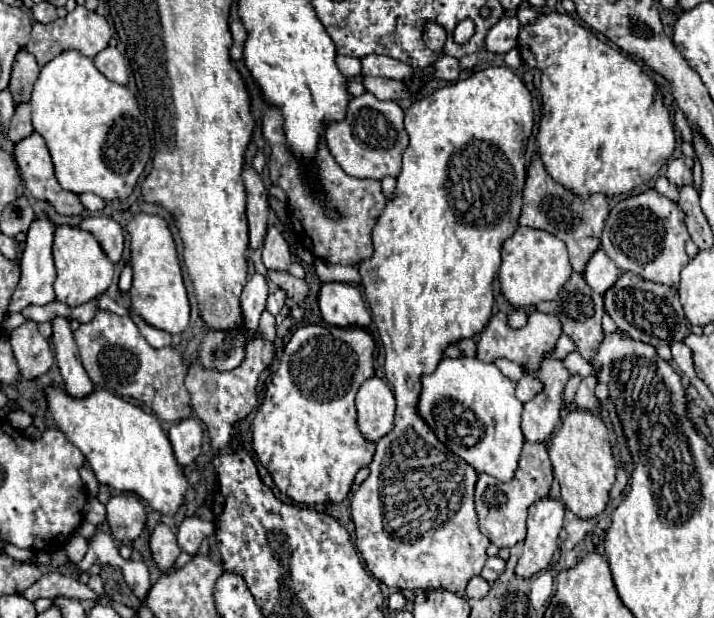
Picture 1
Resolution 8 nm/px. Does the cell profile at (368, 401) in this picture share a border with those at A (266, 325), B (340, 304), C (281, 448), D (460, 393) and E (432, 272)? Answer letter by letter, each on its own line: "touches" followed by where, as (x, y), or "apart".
A: apart
B: apart
C: touches (357, 412)
D: apart
E: touches (395, 407)

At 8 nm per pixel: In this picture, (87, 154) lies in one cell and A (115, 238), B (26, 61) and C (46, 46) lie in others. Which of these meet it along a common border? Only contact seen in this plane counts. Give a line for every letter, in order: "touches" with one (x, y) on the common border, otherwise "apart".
A: apart
B: touches (34, 83)
C: touches (67, 50)

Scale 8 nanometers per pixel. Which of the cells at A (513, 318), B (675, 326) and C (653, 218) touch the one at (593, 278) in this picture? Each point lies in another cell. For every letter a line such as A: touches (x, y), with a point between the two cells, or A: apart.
A: apart
B: touches (613, 284)
C: touches (611, 259)

